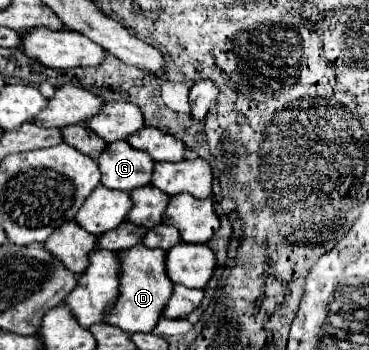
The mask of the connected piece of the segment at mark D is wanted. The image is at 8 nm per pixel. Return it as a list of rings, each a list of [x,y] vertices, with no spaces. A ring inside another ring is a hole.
[[[145,245],[131,247],[129,251],[121,251],[121,287],[119,299],[115,307],[107,315],[107,323],[121,327],[127,333],[151,333],[159,319],[163,317],[165,305],[173,293],[173,281],[167,277],[165,269],[165,251],[149,249]]]

